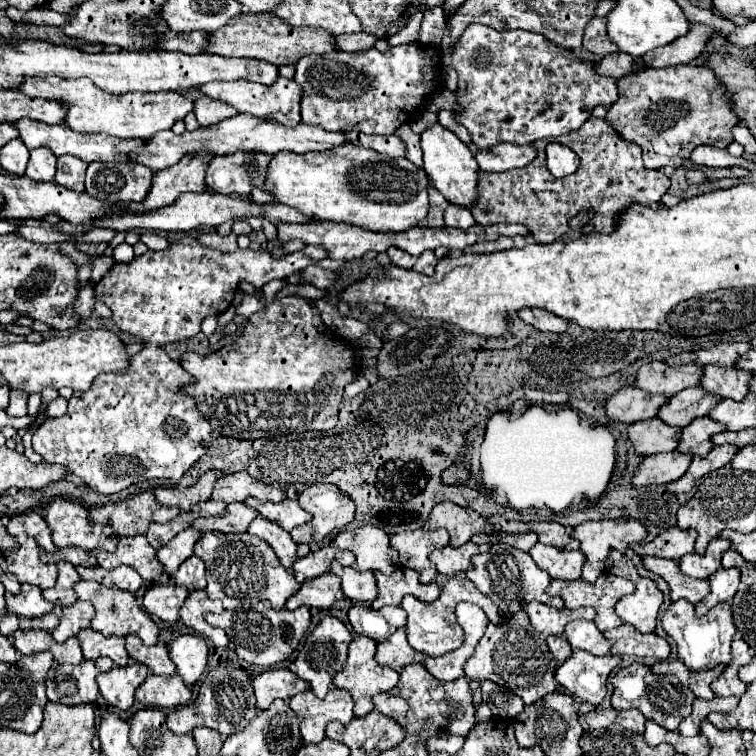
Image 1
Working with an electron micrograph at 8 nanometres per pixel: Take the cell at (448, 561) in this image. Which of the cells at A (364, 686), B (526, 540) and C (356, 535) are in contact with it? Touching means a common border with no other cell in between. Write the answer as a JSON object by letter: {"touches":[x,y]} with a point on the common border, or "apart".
{"A":"apart","B":"apart","C":"apart"}

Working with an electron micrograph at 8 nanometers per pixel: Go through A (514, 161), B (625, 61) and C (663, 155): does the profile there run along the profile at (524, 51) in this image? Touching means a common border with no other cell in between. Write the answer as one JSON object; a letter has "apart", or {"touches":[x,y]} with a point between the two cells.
{"A":{"touches":[505,142]},"B":{"touches":[601,74]},"C":{"touches":[617,92]}}

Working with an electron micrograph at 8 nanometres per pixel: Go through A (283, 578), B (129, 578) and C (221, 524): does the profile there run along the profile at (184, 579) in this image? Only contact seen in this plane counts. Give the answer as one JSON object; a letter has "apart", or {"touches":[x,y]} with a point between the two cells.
{"A":{"touches":[205,568]},"B":"apart","C":"apart"}

